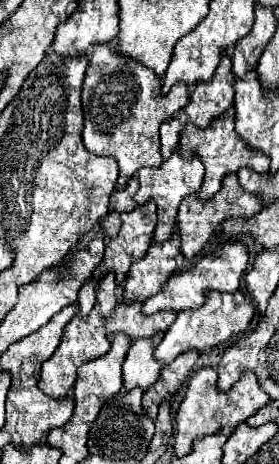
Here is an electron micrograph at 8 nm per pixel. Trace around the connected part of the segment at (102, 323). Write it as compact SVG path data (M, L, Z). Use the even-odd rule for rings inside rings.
M108 272L108 276L104 276L104 280L100 280L100 288L96 288L96 306L92 308L92 312L82 318L82 316L74 316L70 320L70 324L66 324L60 346L56 348L56 352L52 354L50 360L46 360L42 364L42 374L40 374L40 388L54 398L66 396L76 380L76 370L84 364L90 362L98 356L104 356L110 350L110 340L106 336L106 322L110 318L112 308L116 306L116 280L112 276L112 272Z

